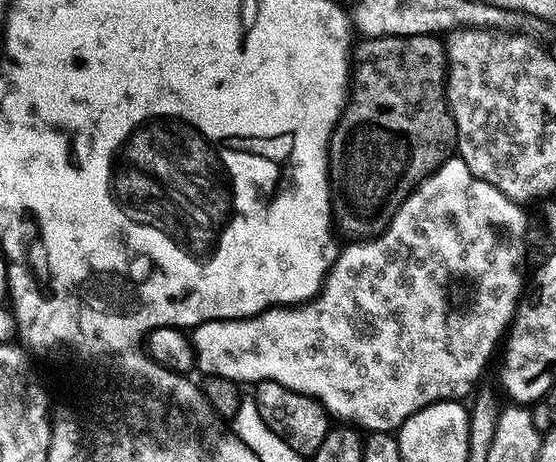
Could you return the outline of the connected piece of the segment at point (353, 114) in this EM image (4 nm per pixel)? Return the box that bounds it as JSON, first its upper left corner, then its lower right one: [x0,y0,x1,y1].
[328,34,457,240]

